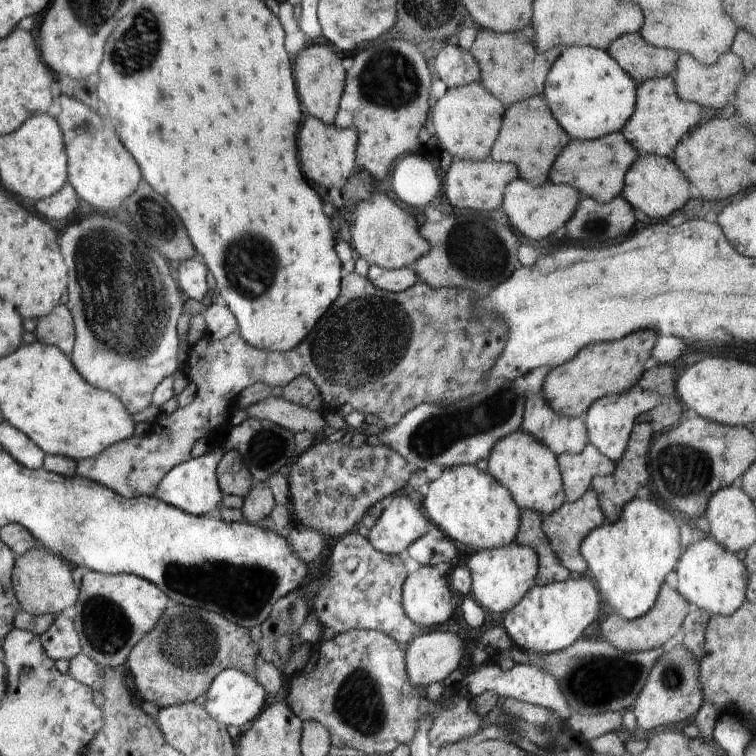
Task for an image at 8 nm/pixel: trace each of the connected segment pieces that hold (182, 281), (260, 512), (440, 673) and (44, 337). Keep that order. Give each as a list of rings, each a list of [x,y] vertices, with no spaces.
[[[194,258],[180,262],[177,284],[185,299],[194,298],[194,300],[207,301],[208,271],[204,263]]]
[[[268,483],[254,484],[244,497],[242,505],[243,520],[250,524],[258,524],[272,512],[276,504]]]
[[[435,631],[420,634],[410,640],[406,650],[406,672],[410,684],[427,687],[434,682],[443,682],[454,670],[457,670],[466,657],[467,639],[461,637],[457,631]]]
[[[58,304],[48,316],[38,320],[34,334],[42,344],[54,344],[70,358],[75,343],[72,314],[64,304]]]

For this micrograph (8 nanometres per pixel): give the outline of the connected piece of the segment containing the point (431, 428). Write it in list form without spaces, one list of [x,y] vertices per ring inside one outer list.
[[[515,380],[502,386],[480,387],[476,394],[460,400],[458,404],[438,406],[430,403],[418,404],[394,426],[384,427],[379,438],[406,462],[410,474],[424,471],[429,464],[443,468],[475,465],[478,460],[488,458],[492,448],[504,436],[521,430],[526,393]]]

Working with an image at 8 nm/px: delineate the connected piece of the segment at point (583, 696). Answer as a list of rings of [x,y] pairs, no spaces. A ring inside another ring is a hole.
[[[585,637],[552,654],[524,652],[513,646],[510,651],[505,651],[504,656],[512,658],[516,665],[532,664],[536,668],[550,670],[560,684],[562,696],[565,696],[572,711],[578,714],[597,715],[612,711],[624,715],[628,710],[632,710],[639,692],[648,680],[650,670],[664,652],[666,647],[662,646],[644,652],[624,652],[620,648],[614,648],[609,642],[599,640],[598,637]]]

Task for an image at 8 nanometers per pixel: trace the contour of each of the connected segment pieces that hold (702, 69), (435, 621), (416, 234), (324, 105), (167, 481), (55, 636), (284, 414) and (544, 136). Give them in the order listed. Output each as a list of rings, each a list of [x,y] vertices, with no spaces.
[[[732,50],[720,58],[720,62],[704,66],[696,62],[689,54],[681,54],[676,62],[673,73],[674,84],[676,84],[676,94],[684,102],[694,102],[704,108],[722,108],[728,104],[730,96],[734,94],[740,82],[745,78],[744,67],[740,57]]]
[[[420,566],[418,570],[407,574],[402,585],[402,608],[406,616],[421,628],[434,628],[444,624],[454,615],[456,606],[452,602],[449,574],[442,574],[437,568]]]
[[[372,192],[367,200],[360,200],[356,206],[356,218],[350,230],[352,246],[370,265],[376,264],[384,270],[398,270],[413,266],[419,258],[430,252],[428,240],[420,234],[420,219],[402,210],[382,192]]]
[[[307,43],[294,62],[294,80],[299,99],[308,113],[322,120],[324,124],[334,124],[345,87],[346,70],[342,66],[340,53],[334,50],[333,47]]]
[[[219,446],[218,450],[206,452],[206,454],[202,454],[198,458],[193,458],[188,462],[174,466],[160,480],[155,496],[162,502],[166,502],[166,504],[170,504],[174,508],[180,508],[182,512],[188,512],[188,514],[196,516],[217,515],[223,495],[220,486],[218,486],[217,466],[224,453],[225,451]]]
[[[71,613],[57,615],[54,622],[39,635],[39,641],[44,652],[53,661],[72,660],[81,653],[81,644]]]
[[[267,397],[260,402],[249,405],[245,411],[250,418],[268,419],[293,434],[310,432],[319,439],[322,430],[324,430],[324,422],[322,422],[324,418],[320,412],[302,408],[302,406],[291,403],[283,397]]]
[[[544,95],[532,96],[505,107],[501,129],[490,157],[497,163],[516,164],[520,179],[532,186],[540,186],[549,180],[554,161],[568,146],[570,139],[552,116]]]

